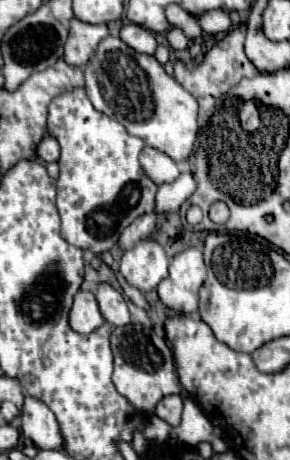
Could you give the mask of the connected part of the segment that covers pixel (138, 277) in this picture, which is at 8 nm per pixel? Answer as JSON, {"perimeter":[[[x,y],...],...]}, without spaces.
{"perimeter":[[[141,239],[123,253],[119,263],[119,273],[127,279],[129,285],[139,291],[151,291],[159,285],[161,279],[167,277],[169,257],[163,247],[153,239]]]}

